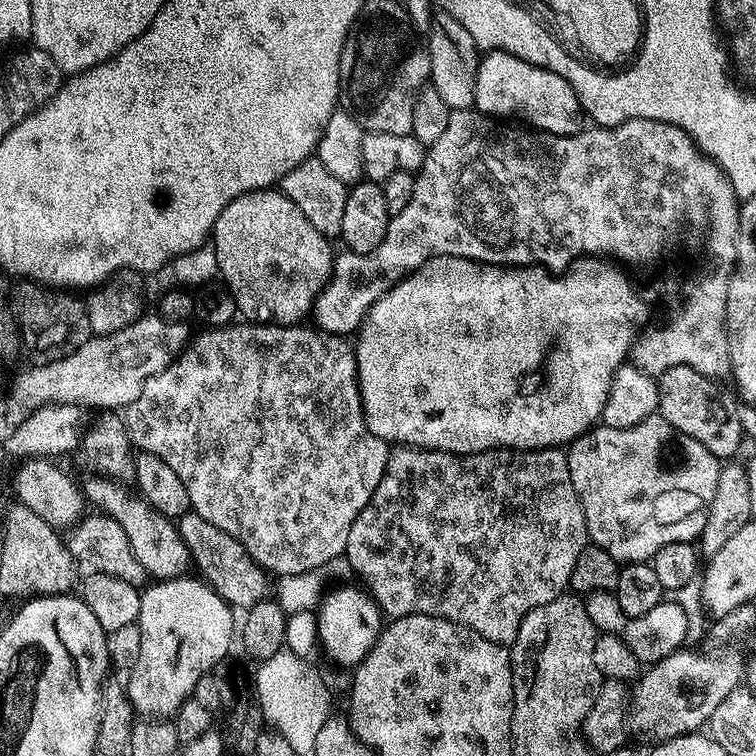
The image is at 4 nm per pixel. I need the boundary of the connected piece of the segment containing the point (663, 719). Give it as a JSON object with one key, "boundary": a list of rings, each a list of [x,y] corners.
{"boundary":[[[698,650],[672,652],[656,664],[643,669],[642,675],[635,681],[636,689],[633,692],[631,689],[630,703],[626,708],[626,724],[631,735],[633,732],[644,740],[663,742],[679,736],[699,733],[709,723],[711,715],[721,705],[722,700],[732,690],[741,687],[744,679],[745,657],[743,655],[739,656],[736,652],[720,652],[717,656],[707,656],[704,652],[694,651]]]}

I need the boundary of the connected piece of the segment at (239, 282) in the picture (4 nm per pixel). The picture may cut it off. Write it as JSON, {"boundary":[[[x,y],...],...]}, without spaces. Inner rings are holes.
{"boundary":[[[261,190],[259,192],[247,192],[238,198],[234,198],[230,202],[230,206],[226,206],[226,210],[222,210],[222,214],[218,214],[218,218],[212,227],[212,235],[210,237],[210,246],[216,252],[218,258],[218,266],[220,267],[219,279],[226,285],[228,292],[234,298],[236,303],[236,311],[245,321],[255,322],[257,324],[278,324],[281,326],[296,326],[301,322],[309,319],[310,313],[316,307],[316,299],[319,298],[324,287],[328,285],[328,279],[332,277],[332,262],[334,259],[334,251],[330,245],[329,237],[322,235],[318,230],[314,230],[314,225],[306,218],[306,214],[302,214],[302,210],[298,210],[298,206],[294,206],[294,202],[290,202],[290,198],[286,198],[283,192],[279,190]]]}

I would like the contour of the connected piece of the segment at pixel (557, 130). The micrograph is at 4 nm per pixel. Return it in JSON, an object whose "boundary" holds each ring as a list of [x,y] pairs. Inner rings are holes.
{"boundary":[[[485,51],[476,75],[475,111],[493,118],[511,118],[537,132],[572,136],[585,127],[586,117],[574,90],[564,78],[558,78],[542,66],[522,62],[514,54]]]}

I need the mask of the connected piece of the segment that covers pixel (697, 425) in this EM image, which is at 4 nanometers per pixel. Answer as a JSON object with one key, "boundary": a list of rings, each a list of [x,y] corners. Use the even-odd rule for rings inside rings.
{"boundary":[[[674,366],[658,377],[658,414],[682,434],[690,434],[694,442],[702,442],[710,454],[732,458],[740,448],[745,432],[739,422],[730,415],[730,408],[720,397],[717,381],[698,374],[690,366]],[[728,456],[728,457],[727,457]]]}

